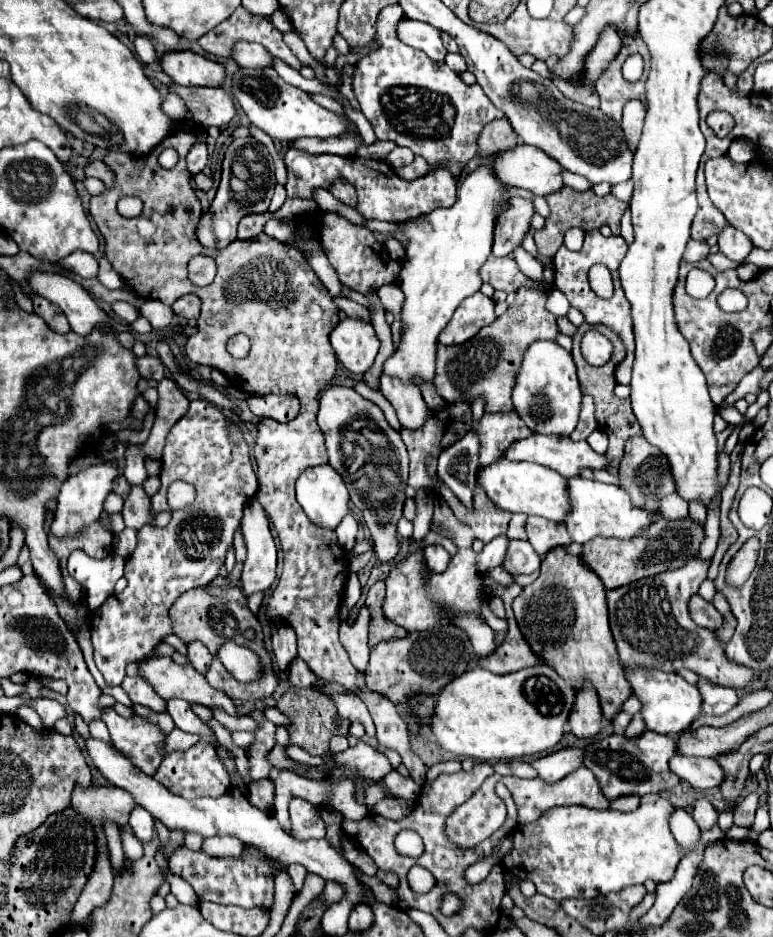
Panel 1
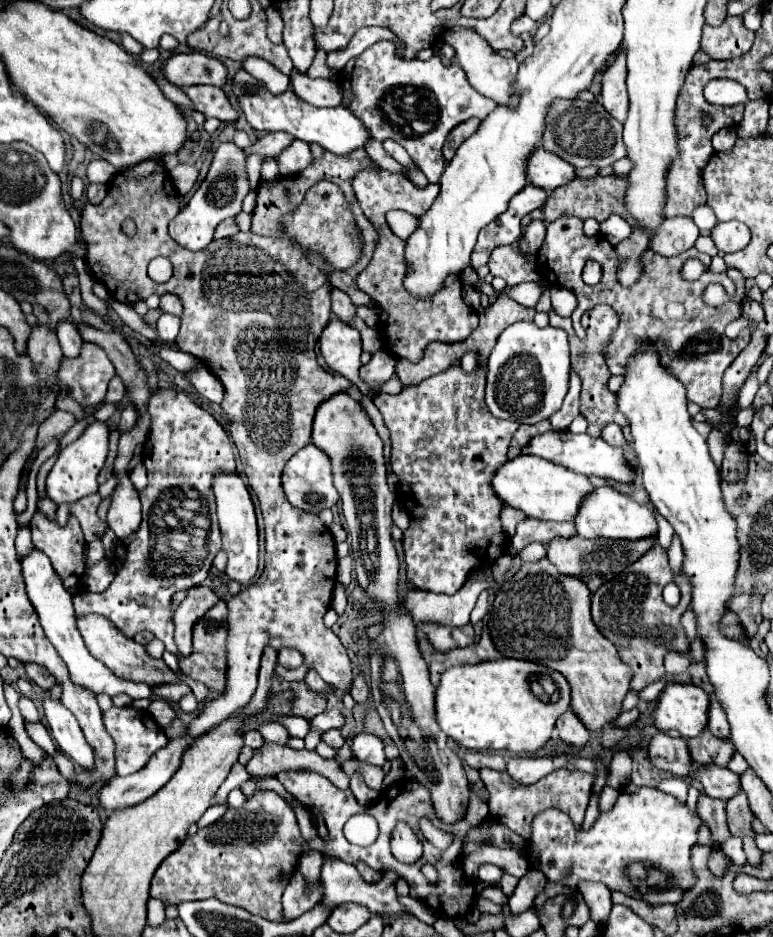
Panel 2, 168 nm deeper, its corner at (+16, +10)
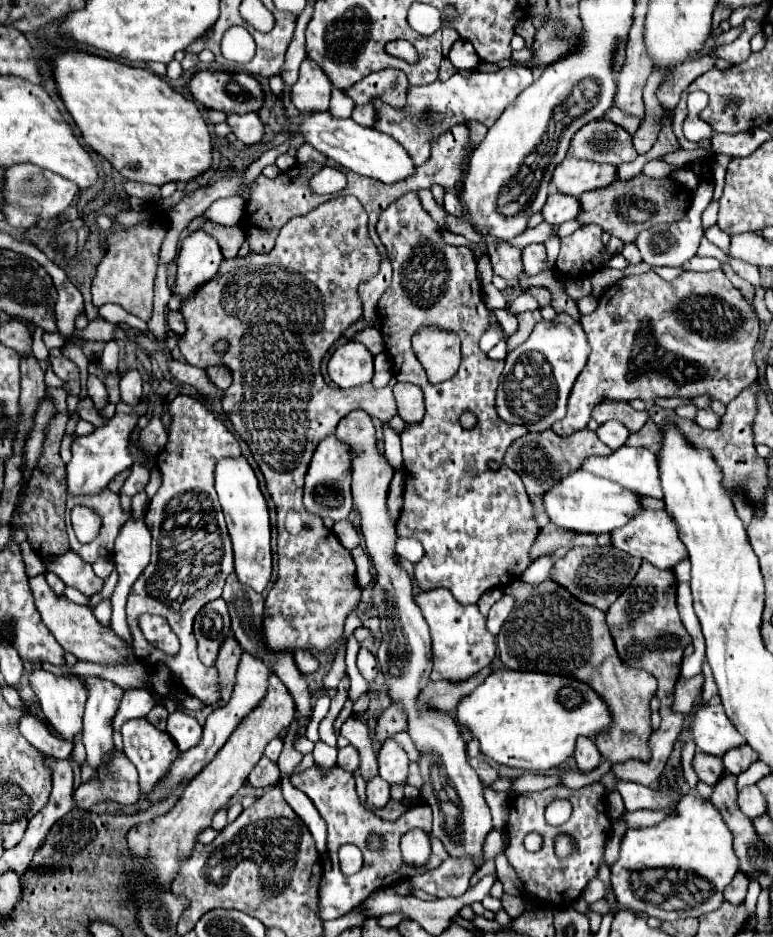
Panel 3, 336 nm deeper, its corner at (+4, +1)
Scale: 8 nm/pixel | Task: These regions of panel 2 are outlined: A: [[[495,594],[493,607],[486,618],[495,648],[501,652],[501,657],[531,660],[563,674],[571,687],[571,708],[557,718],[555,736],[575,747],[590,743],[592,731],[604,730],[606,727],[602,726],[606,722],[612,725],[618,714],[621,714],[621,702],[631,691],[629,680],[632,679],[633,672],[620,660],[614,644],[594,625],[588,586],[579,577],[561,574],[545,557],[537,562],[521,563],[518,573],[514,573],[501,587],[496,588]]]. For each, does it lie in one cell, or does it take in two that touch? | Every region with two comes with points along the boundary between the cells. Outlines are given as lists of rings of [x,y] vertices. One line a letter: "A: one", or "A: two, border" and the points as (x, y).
A: two, border (571, 708), (575, 715), (591, 731)

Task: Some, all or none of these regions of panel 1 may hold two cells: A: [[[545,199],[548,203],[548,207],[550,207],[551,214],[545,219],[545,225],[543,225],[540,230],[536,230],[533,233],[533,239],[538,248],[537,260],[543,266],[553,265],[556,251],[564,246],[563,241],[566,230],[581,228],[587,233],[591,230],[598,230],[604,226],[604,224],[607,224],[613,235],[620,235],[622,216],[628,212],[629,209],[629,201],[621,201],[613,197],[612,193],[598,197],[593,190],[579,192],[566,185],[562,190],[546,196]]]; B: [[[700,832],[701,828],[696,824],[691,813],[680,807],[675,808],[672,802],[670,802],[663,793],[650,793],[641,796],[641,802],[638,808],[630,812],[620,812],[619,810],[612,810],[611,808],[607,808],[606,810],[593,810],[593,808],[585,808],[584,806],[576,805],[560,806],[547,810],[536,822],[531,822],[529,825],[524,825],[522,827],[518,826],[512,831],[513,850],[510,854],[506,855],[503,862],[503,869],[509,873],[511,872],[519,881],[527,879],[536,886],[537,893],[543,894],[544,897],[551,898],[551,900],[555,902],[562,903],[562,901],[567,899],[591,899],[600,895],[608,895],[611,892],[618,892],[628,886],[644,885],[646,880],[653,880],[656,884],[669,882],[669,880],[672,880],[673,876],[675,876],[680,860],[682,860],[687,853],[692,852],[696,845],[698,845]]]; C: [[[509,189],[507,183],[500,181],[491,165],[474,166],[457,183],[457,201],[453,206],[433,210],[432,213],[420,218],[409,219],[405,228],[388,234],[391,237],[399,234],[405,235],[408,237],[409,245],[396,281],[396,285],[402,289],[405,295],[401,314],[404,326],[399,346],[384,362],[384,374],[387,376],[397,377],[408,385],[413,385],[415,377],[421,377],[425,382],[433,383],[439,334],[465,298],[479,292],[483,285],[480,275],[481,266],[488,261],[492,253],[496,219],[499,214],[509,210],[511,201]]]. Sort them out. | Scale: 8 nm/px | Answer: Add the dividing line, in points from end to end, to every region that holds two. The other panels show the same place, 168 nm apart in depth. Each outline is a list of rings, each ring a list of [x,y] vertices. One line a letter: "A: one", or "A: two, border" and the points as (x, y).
A: one
B: two, border (675, 808), (670, 816), (669, 827), (673, 837), (687, 852)
C: one

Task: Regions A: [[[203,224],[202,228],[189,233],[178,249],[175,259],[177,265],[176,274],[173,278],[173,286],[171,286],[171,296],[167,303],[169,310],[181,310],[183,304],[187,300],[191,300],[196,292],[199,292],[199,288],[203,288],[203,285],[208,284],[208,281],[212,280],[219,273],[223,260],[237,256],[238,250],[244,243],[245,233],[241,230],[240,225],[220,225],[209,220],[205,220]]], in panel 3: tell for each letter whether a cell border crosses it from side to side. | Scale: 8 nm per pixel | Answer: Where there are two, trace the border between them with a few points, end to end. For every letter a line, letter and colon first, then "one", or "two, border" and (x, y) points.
A: two, border (201, 229), (216, 241), (223, 259)

